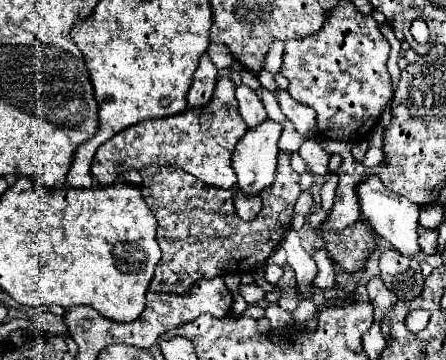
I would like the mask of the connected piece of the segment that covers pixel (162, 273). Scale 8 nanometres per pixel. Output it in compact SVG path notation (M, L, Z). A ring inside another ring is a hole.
M280 150L276 180L260 192L262 210L254 220L242 220L232 202L232 190L202 184L192 174L174 168L148 166L142 174L142 196L158 222L156 240L162 258L150 284L152 292L186 296L200 278L216 278L226 274L256 272L280 246L286 230L290 230L294 204L300 196L300 174L290 166L290 152Z

